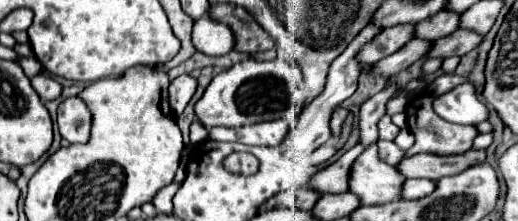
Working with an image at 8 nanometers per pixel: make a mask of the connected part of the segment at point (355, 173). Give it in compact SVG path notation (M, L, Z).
M376 144L368 146L364 154L354 162L350 174L350 192L360 196L362 204L386 204L402 196L402 184L406 178L396 166L384 164L378 158Z

